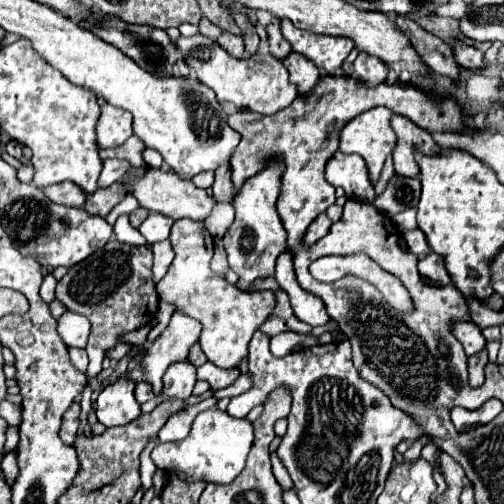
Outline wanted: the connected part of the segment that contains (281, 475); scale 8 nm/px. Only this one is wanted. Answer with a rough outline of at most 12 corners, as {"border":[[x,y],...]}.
{"border":[[271,455],[273,475],[283,491],[293,489],[289,473],[279,463],[277,455]]}

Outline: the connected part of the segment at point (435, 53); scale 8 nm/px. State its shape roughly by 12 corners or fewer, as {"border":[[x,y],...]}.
{"border":[[415,21],[395,23],[433,73],[459,81],[453,49]]}

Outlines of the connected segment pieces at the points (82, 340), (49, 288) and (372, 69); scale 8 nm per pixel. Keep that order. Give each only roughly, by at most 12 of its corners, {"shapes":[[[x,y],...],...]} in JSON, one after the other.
{"shapes":[[[67,311],[59,335],[69,347],[87,345],[91,321]],[[47,275],[41,285],[45,303],[55,299],[55,277]],[[359,55],[355,77],[367,87],[385,81],[387,69],[375,57]]]}

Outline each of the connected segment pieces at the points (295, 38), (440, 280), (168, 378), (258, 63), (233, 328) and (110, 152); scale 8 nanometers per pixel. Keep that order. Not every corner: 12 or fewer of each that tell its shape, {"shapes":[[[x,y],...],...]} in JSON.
{"shapes":[[[281,19],[295,53],[333,75],[353,49],[347,37],[301,31]],[[435,253],[419,259],[419,275],[435,285],[449,285]],[[189,361],[173,363],[163,375],[161,397],[141,405],[153,411],[169,399],[187,399],[197,369]],[[179,37],[177,55],[217,101],[273,115],[297,89],[281,61],[235,61],[215,41]],[[201,221],[171,229],[161,301],[201,323],[199,347],[237,369],[275,305],[209,269]],[[133,135],[119,147],[101,149],[101,159],[125,159],[143,173],[143,141]]]}

